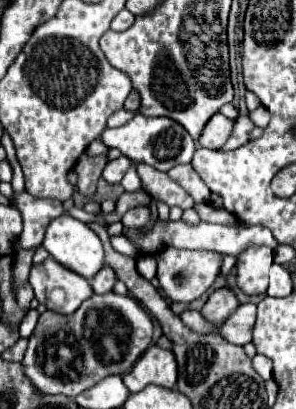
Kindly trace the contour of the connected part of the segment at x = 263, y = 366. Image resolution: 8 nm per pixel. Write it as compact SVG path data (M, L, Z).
M256 354L252 358L252 364L255 371L263 378L264 381L269 380L273 376L273 365L267 357Z

